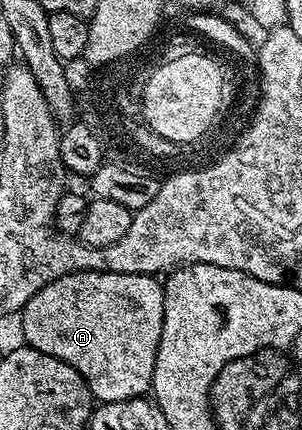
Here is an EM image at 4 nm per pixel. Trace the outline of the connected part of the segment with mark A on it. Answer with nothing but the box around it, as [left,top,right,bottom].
[20,270,165,403]

